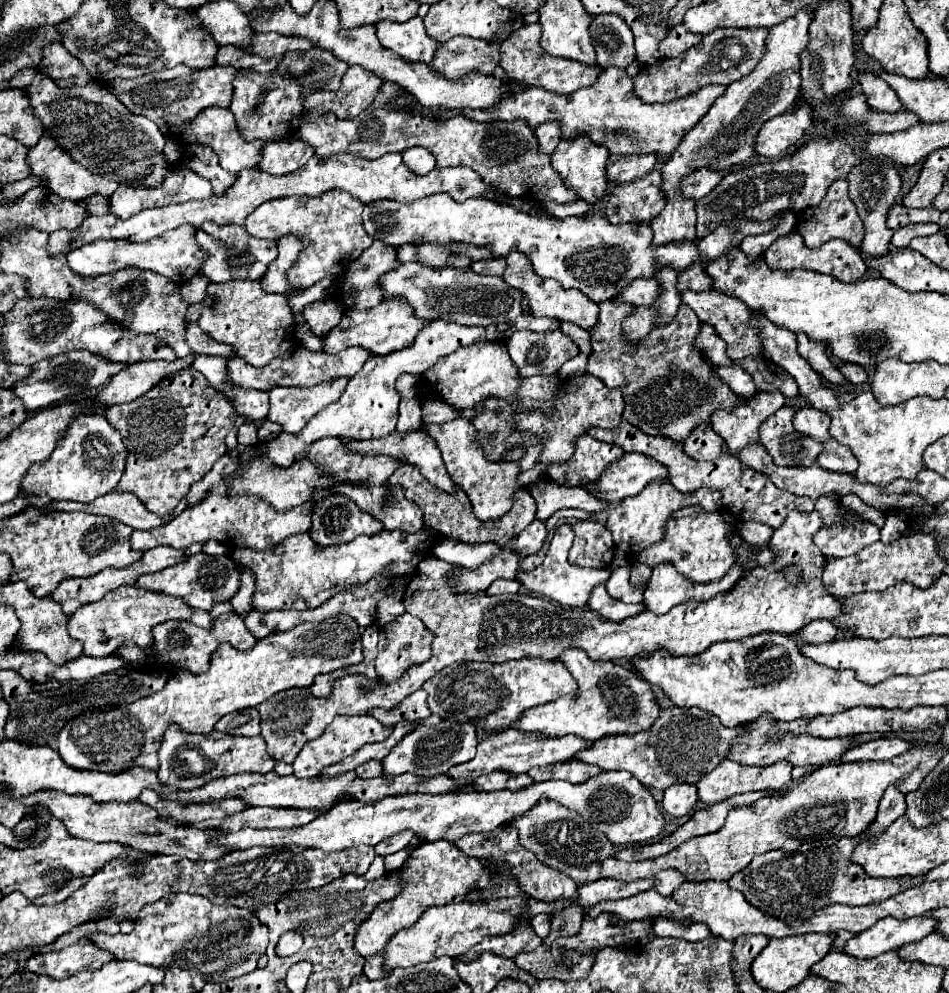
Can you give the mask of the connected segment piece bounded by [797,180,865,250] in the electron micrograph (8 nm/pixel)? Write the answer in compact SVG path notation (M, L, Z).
M837 180L835 184L831 184L825 200L817 208L811 206L797 214L797 232L803 236L803 244L807 248L819 248L821 244L825 244L831 238L841 238L841 240L847 240L857 250L861 250L865 232L863 232L863 222L857 216L855 204L851 202L847 194L847 180Z

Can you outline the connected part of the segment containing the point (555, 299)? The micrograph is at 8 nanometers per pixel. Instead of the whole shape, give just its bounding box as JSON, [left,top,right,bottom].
[503,252,599,332]

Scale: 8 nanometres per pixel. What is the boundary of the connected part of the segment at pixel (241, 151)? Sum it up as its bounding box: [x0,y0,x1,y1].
[181,108,265,174]

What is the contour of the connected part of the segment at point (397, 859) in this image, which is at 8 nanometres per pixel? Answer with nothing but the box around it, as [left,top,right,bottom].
[385,844,417,872]

